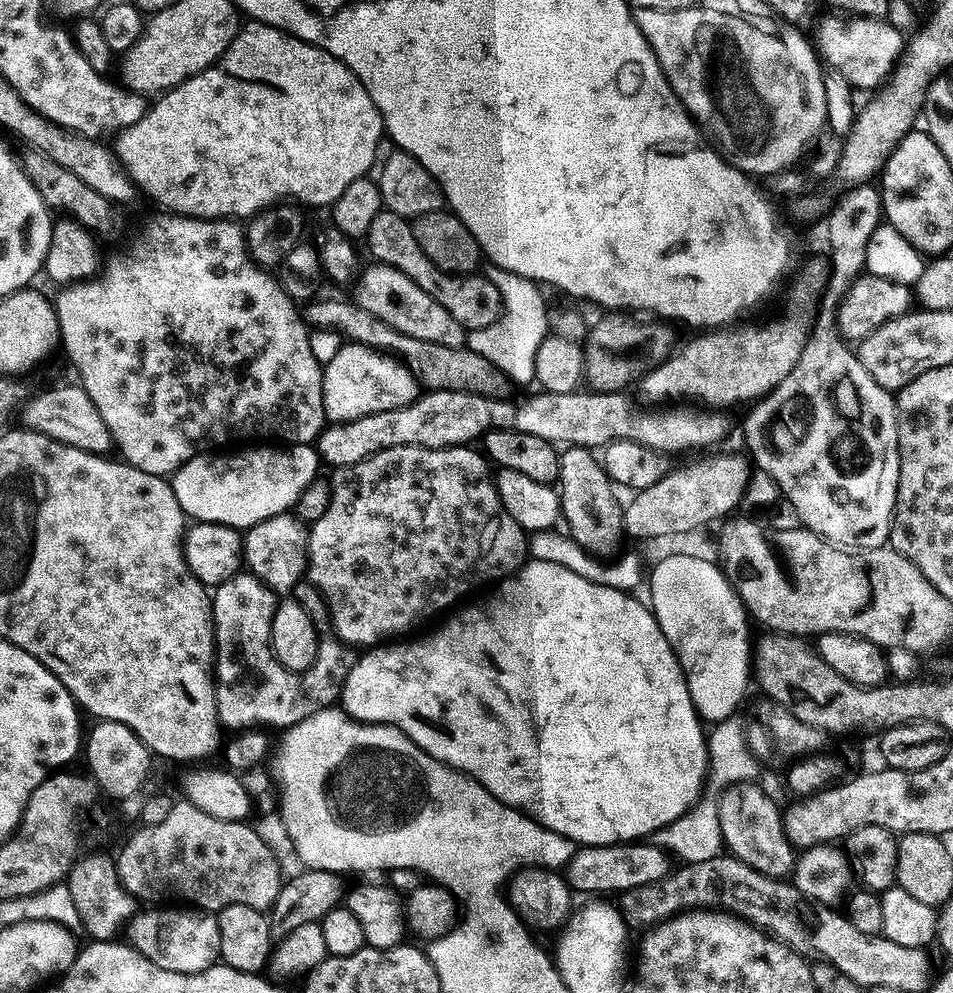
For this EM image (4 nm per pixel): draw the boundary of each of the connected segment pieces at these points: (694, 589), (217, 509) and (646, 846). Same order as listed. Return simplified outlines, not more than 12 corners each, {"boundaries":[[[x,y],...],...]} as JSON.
{"boundaries":[[[692,554],[648,600],[697,715],[735,715],[750,684],[748,611]],[[312,444],[190,458],[170,483],[185,517],[247,530],[295,509]],[[649,842],[589,844],[562,875],[573,893],[628,892],[670,871]]]}

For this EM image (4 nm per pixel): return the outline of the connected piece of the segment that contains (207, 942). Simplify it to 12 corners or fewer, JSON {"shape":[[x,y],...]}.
{"shape":[[150,908],[128,924],[144,957],[175,973],[219,961],[216,916]]}

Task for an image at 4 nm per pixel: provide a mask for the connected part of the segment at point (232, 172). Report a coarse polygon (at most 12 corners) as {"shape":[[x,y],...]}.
{"shape":[[245,23],[114,155],[161,209],[330,206],[384,115],[341,60]]}

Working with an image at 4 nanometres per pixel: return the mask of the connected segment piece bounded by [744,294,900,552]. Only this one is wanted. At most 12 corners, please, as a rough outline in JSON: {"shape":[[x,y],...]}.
{"shape":[[819,297],[744,440],[803,527],[885,547],[896,402]]}

